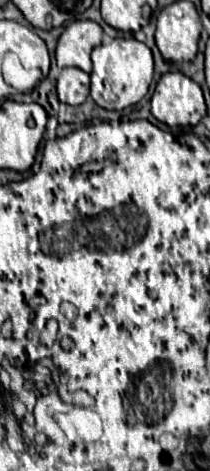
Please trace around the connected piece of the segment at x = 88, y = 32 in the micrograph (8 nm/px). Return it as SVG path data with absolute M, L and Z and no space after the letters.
M91 19L69 23L57 41L57 51L55 51L57 65L79 67L89 73L91 71L89 53L93 47L101 43L101 37L103 37L103 29Z

